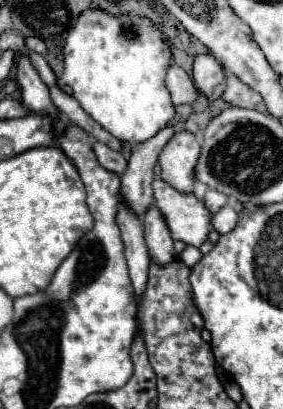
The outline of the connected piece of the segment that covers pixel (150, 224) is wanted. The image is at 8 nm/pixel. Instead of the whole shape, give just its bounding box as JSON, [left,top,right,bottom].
[142,205,174,265]

